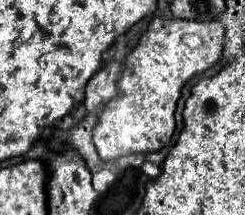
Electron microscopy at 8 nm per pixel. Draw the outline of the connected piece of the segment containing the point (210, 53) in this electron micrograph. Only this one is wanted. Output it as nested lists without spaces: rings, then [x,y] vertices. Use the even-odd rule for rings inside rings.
[[[156,17],[150,23],[148,31],[142,35],[138,47],[126,57],[126,67],[118,79],[118,91],[122,93],[110,99],[110,103],[106,103],[106,107],[98,115],[98,123],[94,125],[92,137],[100,159],[110,161],[132,153],[160,151],[170,141],[176,127],[174,109],[176,109],[176,101],[180,99],[180,89],[190,77],[202,73],[220,59],[222,41],[224,41],[224,27],[218,21],[186,21],[186,19]]]

